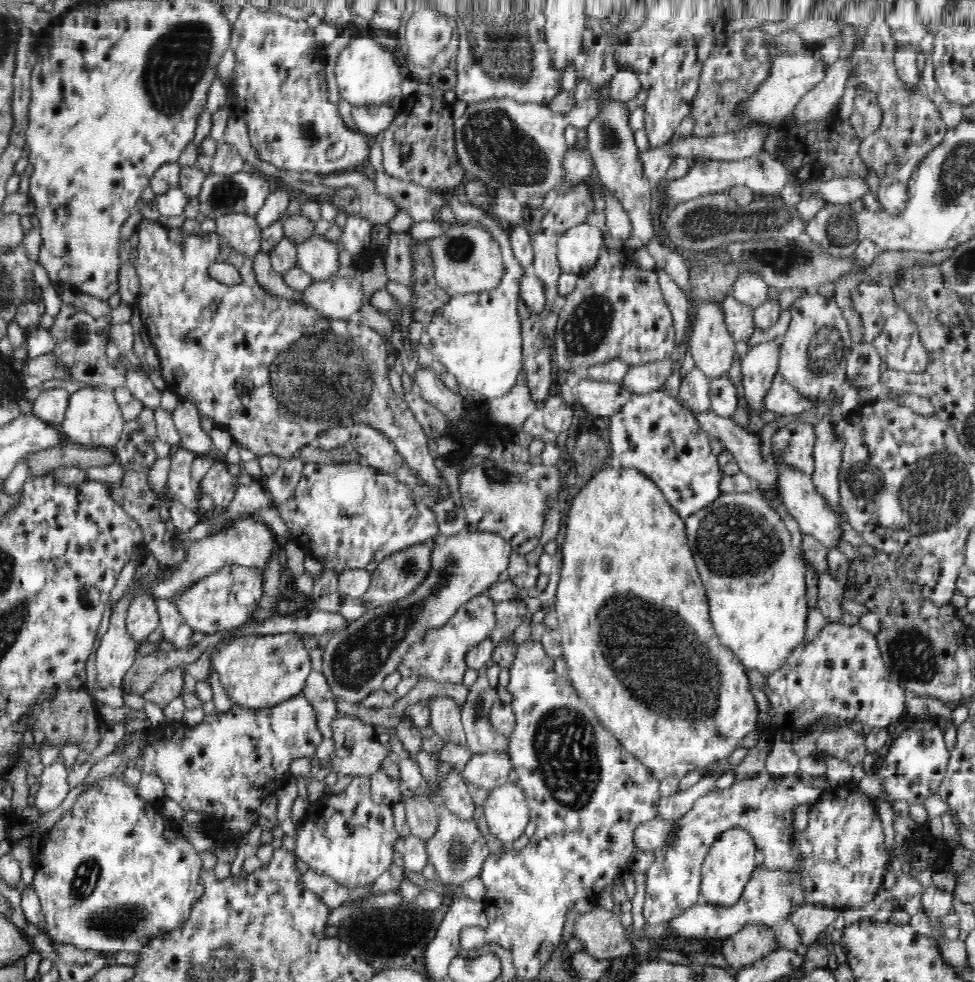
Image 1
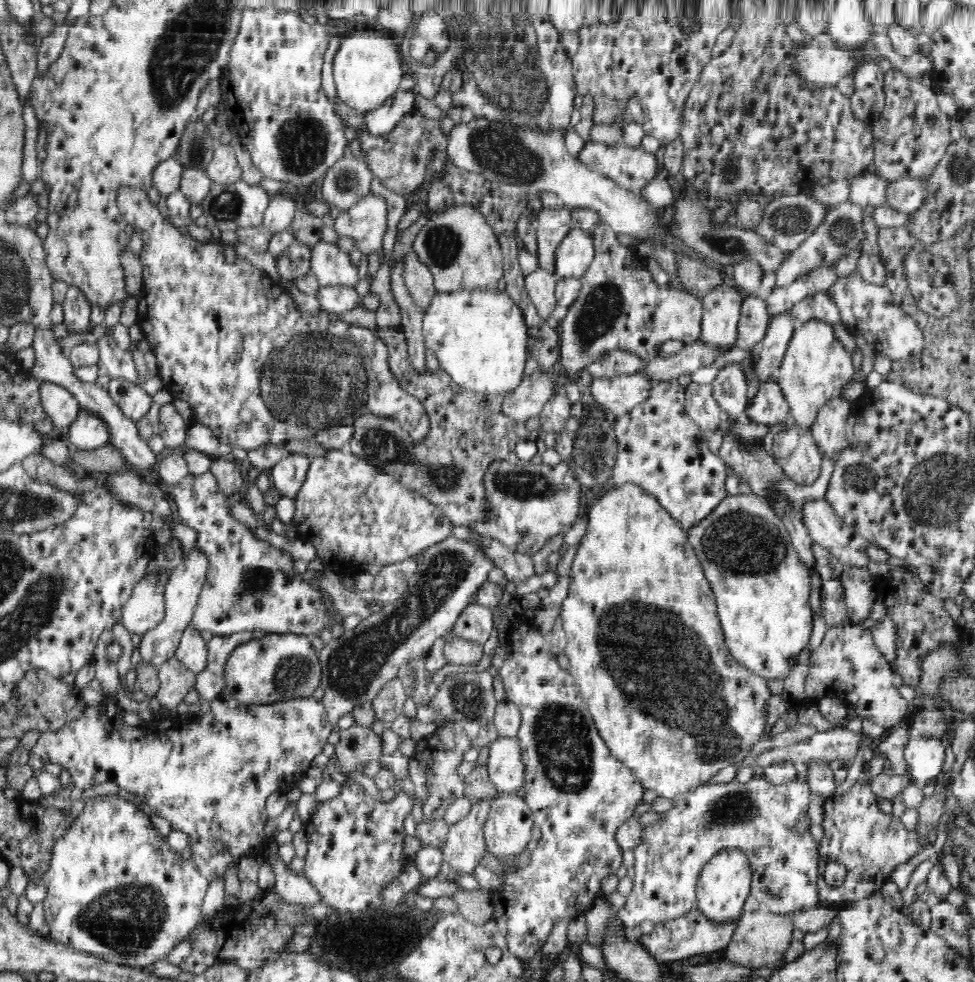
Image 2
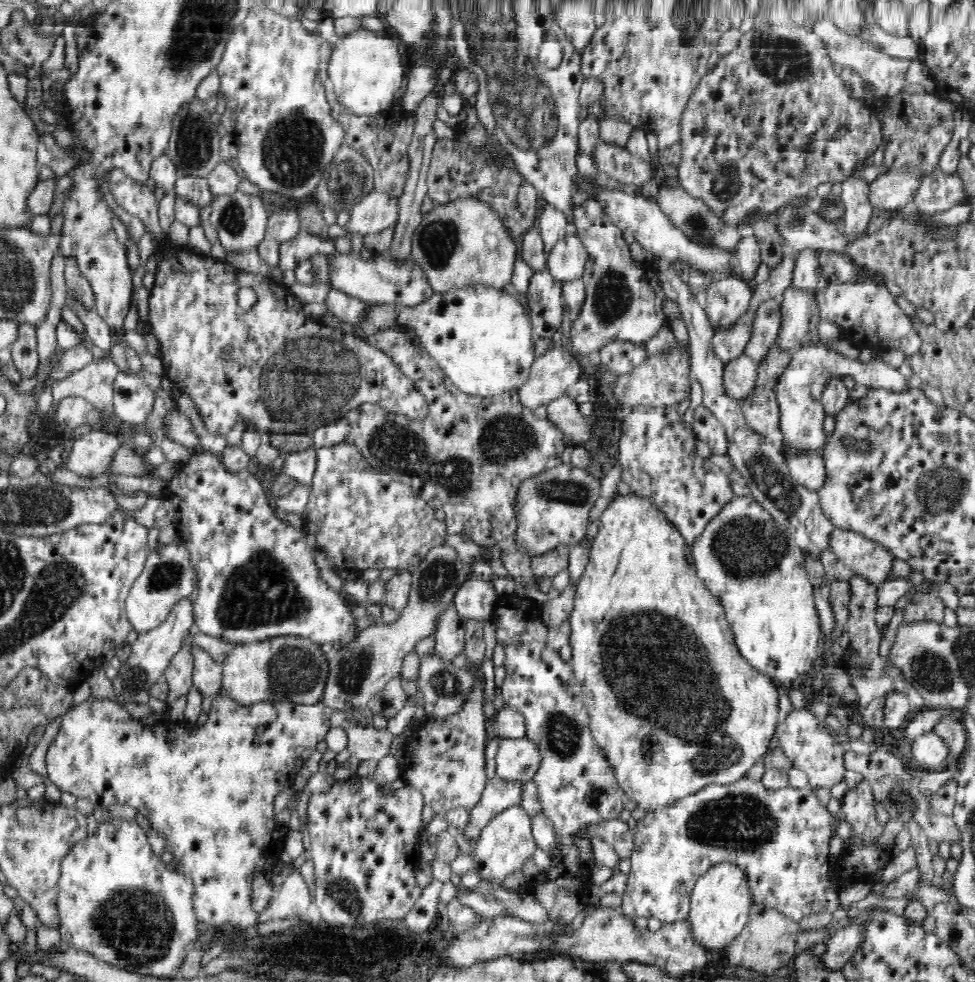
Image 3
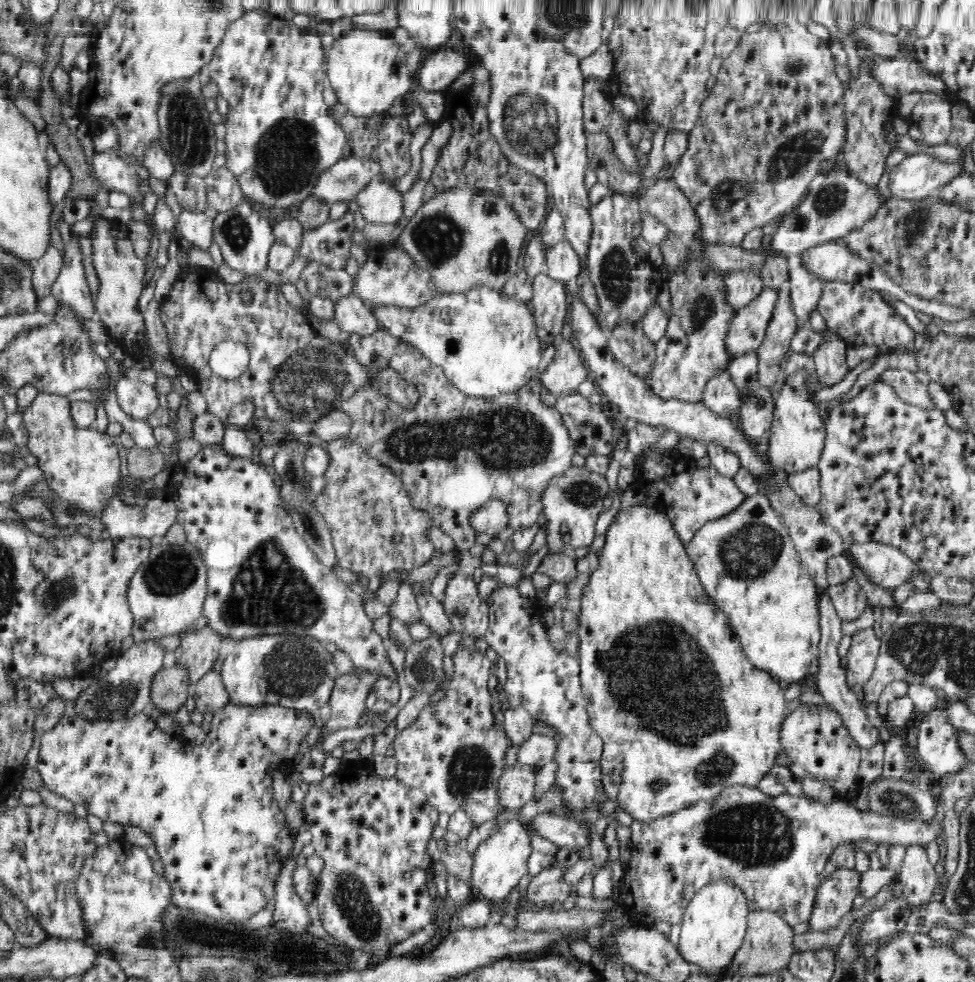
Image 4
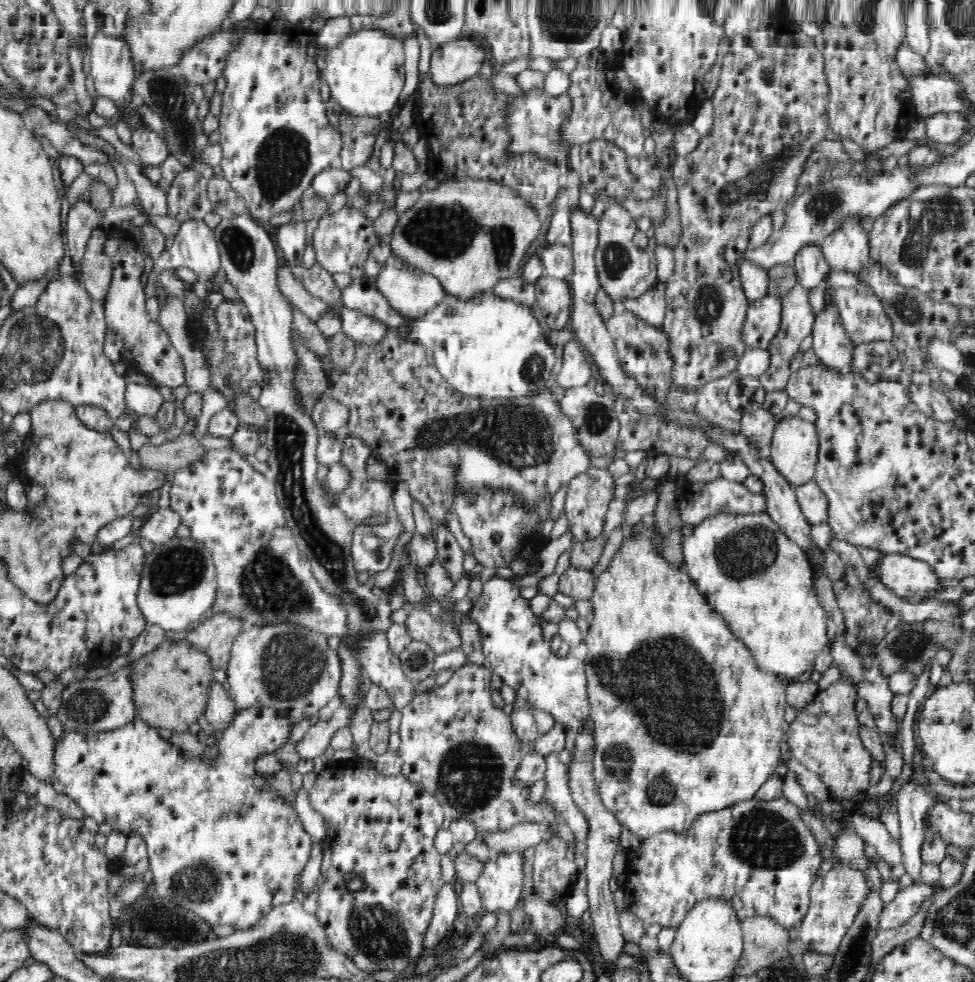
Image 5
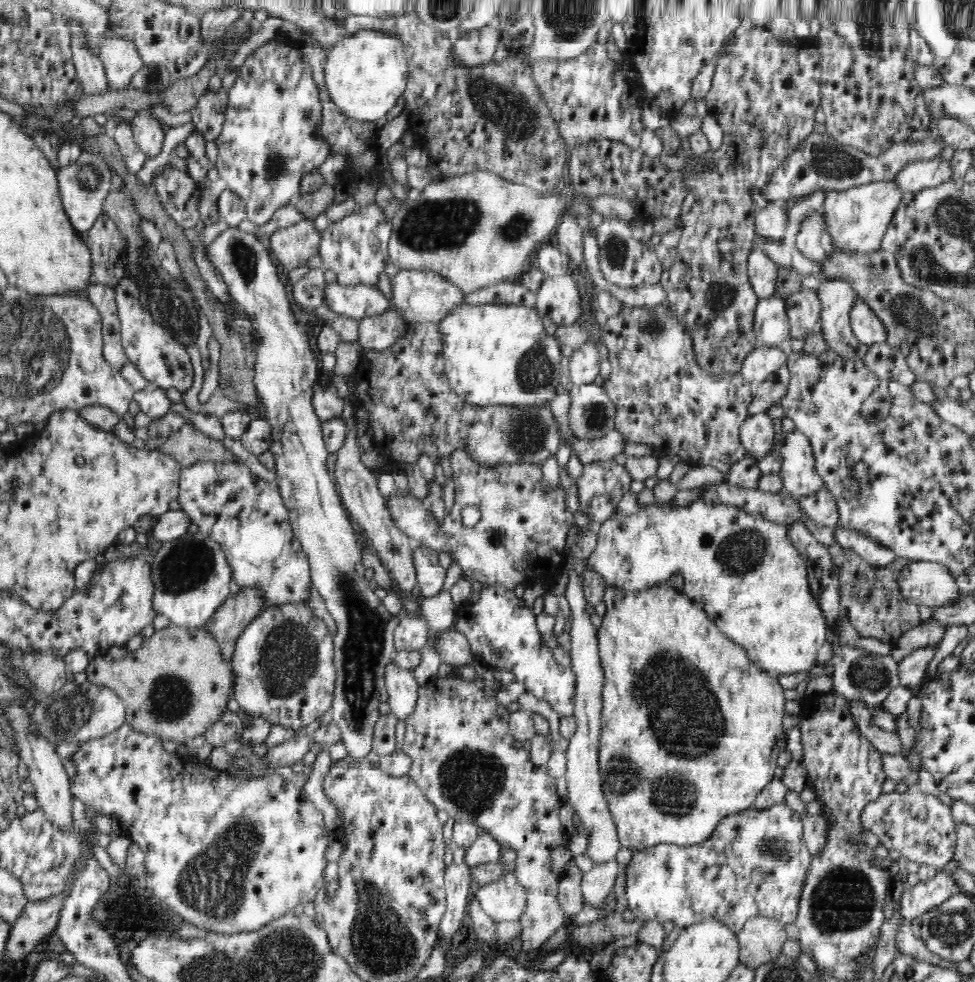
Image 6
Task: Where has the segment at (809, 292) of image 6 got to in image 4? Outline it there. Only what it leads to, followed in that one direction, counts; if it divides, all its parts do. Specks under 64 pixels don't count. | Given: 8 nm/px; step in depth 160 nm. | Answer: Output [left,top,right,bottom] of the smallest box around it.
[755,284,797,387]

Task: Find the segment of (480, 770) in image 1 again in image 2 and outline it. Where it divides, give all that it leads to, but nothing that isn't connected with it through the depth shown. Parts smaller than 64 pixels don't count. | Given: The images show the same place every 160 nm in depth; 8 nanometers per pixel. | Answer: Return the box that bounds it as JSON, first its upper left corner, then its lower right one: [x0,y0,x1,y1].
[487,737,525,793]

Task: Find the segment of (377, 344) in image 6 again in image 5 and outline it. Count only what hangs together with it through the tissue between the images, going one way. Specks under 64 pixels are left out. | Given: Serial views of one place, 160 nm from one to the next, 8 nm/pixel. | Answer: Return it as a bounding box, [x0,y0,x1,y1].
[338,305,387,344]

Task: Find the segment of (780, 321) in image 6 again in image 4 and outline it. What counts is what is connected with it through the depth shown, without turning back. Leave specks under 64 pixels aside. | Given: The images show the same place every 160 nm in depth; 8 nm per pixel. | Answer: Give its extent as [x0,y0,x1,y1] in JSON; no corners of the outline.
[724,286,779,359]

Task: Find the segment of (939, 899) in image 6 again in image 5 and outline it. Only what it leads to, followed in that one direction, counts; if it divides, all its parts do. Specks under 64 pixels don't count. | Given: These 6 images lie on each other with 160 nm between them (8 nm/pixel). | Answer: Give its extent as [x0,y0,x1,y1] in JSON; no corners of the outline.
[878,883,938,931]

